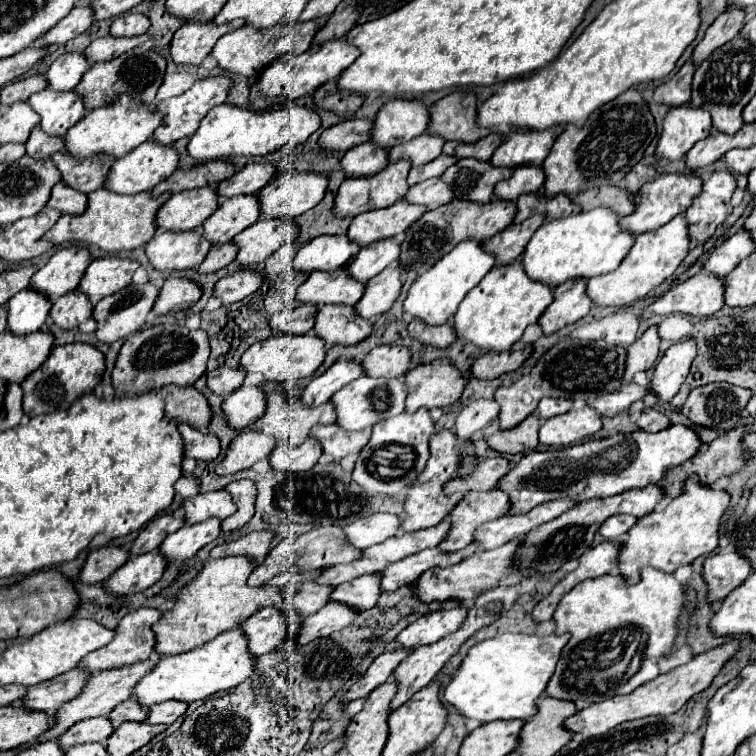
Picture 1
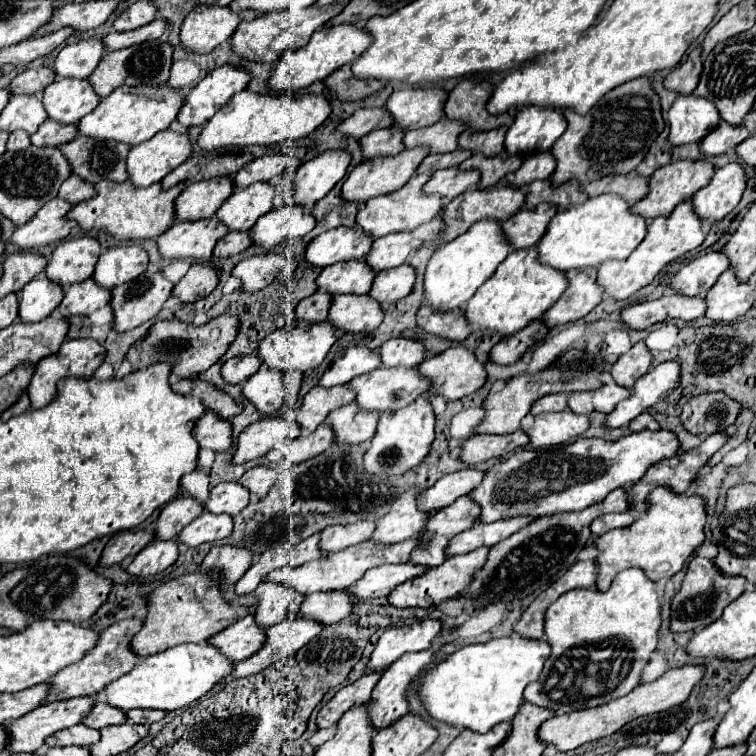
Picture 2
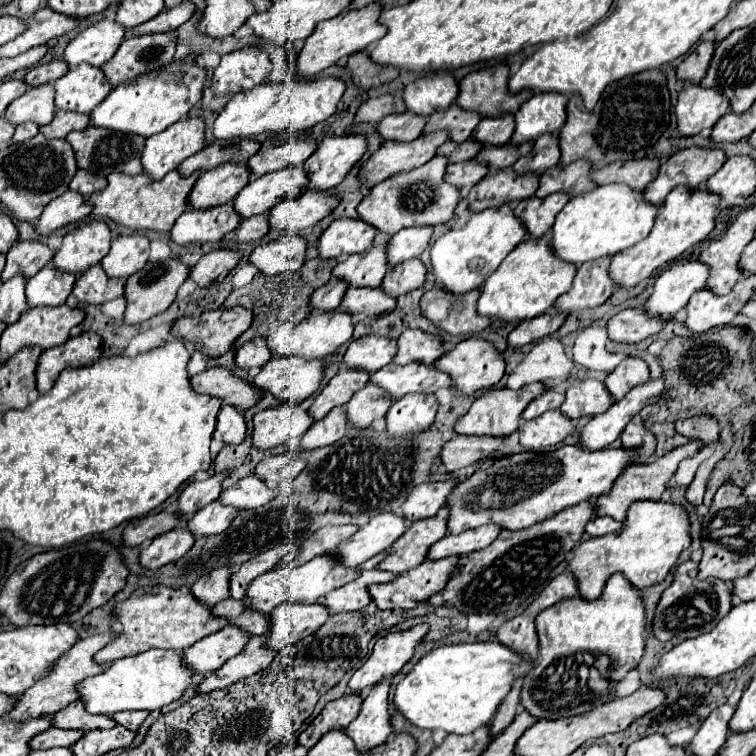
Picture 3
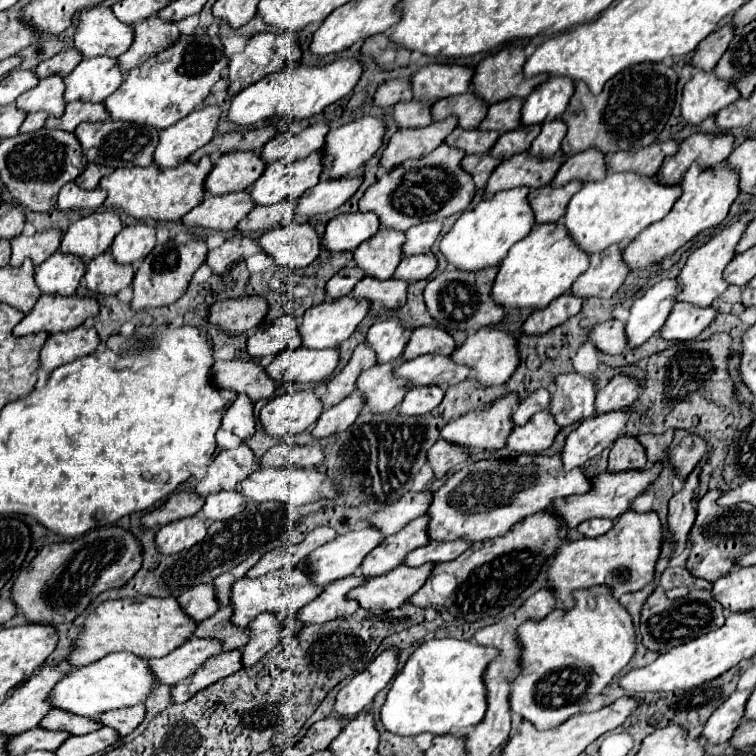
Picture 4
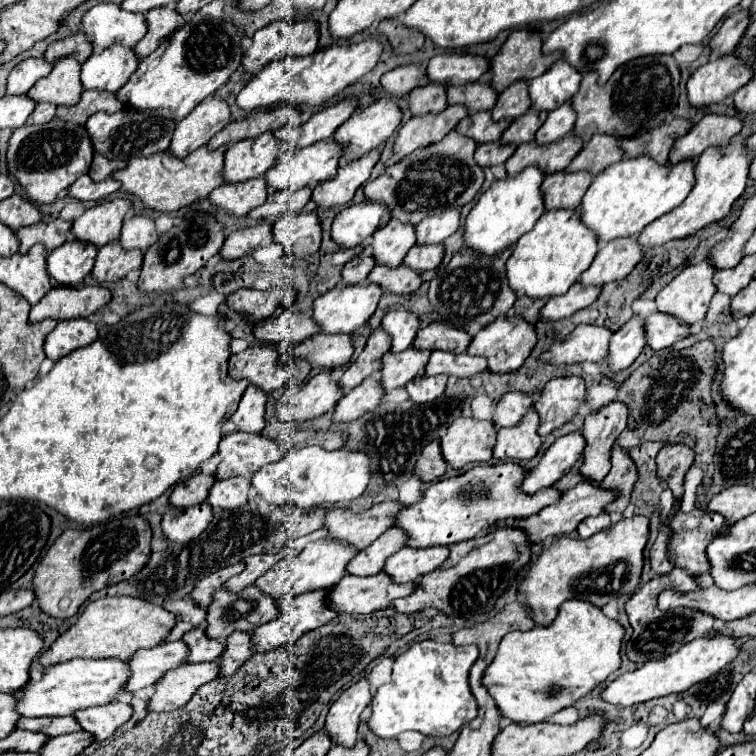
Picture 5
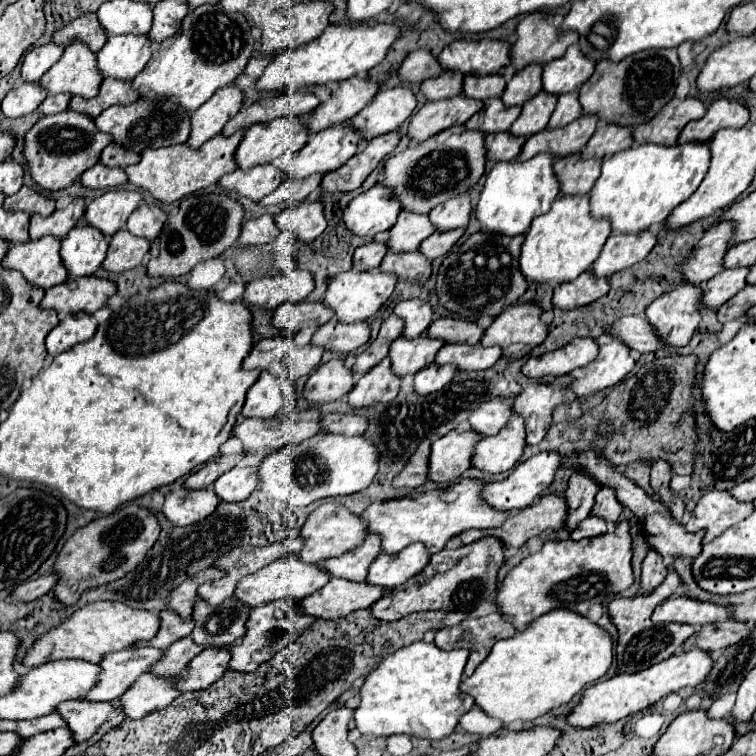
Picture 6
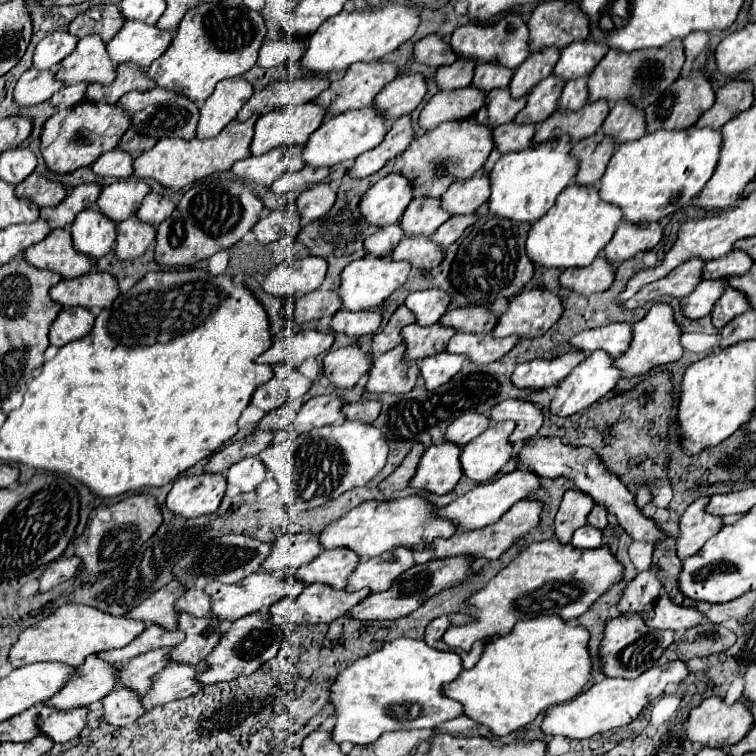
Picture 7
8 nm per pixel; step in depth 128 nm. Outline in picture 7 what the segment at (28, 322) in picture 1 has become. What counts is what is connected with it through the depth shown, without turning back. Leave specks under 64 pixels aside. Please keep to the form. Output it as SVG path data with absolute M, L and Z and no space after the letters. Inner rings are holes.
M98 208L82 210L72 224L72 240L78 252L102 258L114 248L116 222L112 222Z

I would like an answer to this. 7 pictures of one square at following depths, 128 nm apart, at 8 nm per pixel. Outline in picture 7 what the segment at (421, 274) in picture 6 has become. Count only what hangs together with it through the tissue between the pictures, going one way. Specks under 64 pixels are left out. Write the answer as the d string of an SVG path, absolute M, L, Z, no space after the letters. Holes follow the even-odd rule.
M410 236L400 240L392 252L394 260L408 260L416 270L428 270L444 260L444 250L430 236Z

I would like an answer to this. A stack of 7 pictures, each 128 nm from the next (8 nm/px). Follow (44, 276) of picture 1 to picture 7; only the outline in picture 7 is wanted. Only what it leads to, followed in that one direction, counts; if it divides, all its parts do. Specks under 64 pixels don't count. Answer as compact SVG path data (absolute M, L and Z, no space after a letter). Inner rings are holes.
M138 178L118 180L106 186L96 202L96 206L114 222L122 222L136 214L144 196L150 192L150 186Z

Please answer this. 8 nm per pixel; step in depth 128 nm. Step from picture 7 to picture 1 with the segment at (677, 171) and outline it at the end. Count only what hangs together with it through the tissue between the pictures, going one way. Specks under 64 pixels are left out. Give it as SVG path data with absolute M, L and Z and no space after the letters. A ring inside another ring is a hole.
M600 206L574 216L544 222L528 242L522 264L532 280L540 280L550 288L556 288L572 278L588 280L616 270L632 246L634 234L618 224L618 214L614 210Z

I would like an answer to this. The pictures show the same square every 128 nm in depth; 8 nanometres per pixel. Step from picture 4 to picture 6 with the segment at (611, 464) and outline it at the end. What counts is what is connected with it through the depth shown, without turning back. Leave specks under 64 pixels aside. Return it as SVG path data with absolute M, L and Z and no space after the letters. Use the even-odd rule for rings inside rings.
M602 488L598 494L596 494L596 504L592 508L592 516L598 516L606 522L616 522L620 512L622 512L622 504L618 504L614 492L610 488Z

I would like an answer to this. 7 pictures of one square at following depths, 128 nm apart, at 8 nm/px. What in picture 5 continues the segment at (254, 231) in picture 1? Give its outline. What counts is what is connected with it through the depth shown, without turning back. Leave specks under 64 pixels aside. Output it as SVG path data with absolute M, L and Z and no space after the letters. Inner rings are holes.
M374 148L362 158L342 164L334 178L316 184L312 192L312 200L318 206L326 206L326 208L336 204L348 204L354 198L354 192L370 178L370 170L380 160L380 152L382 152L380 148Z

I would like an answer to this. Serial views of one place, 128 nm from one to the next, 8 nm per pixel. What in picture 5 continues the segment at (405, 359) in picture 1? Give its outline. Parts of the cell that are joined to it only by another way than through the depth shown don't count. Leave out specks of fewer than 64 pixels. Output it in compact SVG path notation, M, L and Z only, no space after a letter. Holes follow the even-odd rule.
M432 322L418 332L412 346L420 350L450 350L460 354L460 352L466 352L470 342L472 342L472 336L468 332L452 328L444 322Z

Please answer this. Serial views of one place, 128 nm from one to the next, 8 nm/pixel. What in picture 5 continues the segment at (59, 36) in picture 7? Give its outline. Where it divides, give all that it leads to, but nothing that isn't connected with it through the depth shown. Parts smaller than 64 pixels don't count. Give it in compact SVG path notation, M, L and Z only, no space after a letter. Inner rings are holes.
M44 56L22 60L8 76L8 94L26 94L40 78L48 76L52 68L54 64L50 64Z

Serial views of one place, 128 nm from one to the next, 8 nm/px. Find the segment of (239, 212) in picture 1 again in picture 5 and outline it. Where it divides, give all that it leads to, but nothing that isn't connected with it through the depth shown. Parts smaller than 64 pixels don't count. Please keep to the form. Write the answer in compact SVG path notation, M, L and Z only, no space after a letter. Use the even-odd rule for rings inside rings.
M330 136L300 152L282 154L276 166L264 174L264 178L274 190L296 190L308 184L314 186L336 176L342 154L344 148L334 140L334 136Z

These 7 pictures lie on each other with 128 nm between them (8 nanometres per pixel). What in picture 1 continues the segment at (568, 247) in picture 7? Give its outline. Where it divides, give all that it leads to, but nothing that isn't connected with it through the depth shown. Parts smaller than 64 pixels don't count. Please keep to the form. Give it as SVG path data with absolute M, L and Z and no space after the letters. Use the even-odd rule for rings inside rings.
M520 260L504 266L494 266L492 272L476 286L476 292L468 292L468 300L460 304L454 316L454 330L458 336L470 340L482 350L504 352L518 342L528 324L534 324L542 312L552 304L554 290L530 280Z

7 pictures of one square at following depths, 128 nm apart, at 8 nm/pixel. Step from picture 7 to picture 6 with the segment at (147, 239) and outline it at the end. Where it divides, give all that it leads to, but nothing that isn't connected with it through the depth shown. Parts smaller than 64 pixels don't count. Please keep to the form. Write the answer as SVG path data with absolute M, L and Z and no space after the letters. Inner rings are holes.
M122 228L112 236L108 256L102 262L102 266L108 272L124 272L124 270L136 268L140 266L148 250L150 250L150 242L146 238L134 236L126 228Z

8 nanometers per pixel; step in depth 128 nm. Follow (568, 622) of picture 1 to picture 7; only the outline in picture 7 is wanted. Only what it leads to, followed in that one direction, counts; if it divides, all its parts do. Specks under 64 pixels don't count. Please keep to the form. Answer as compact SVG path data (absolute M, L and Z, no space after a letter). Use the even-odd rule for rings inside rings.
M538 616L538 618L530 618L530 620L520 620L520 622L512 628L510 634L500 636L500 638L494 638L494 640L490 640L490 642L486 644L486 648L484 648L484 652L482 652L482 658L480 658L480 662L478 662L474 668L462 670L460 676L458 676L452 684L444 684L444 694L450 696L452 700L458 700L458 702L464 706L464 716L468 716L470 720L486 726L486 728L488 728L492 734L496 734L496 736L506 736L506 734L510 734L510 732L526 726L528 722L532 722L542 710L546 710L546 708L550 708L550 706L554 706L554 704L568 702L568 700L572 700L574 696L578 696L578 692L580 692L580 690L584 688L584 684L590 680L590 670L592 670L592 660L590 660L590 656L588 656L588 648L586 648L586 646L588 646L588 630L584 630L582 626L568 626L568 624L566 624L564 620L560 620L558 616Z

